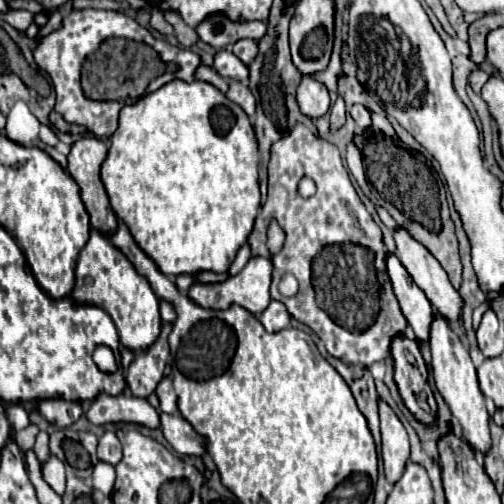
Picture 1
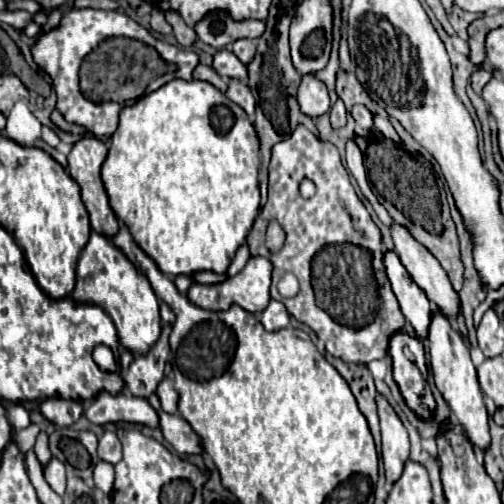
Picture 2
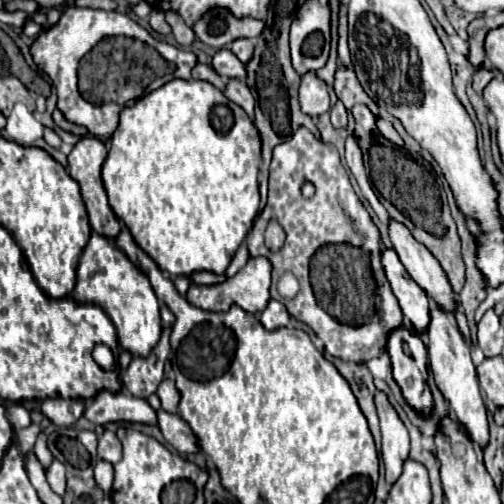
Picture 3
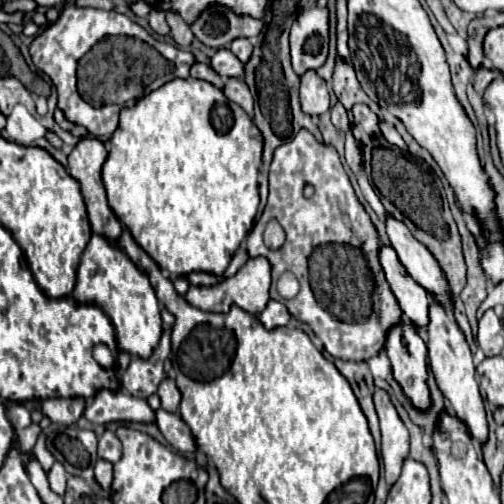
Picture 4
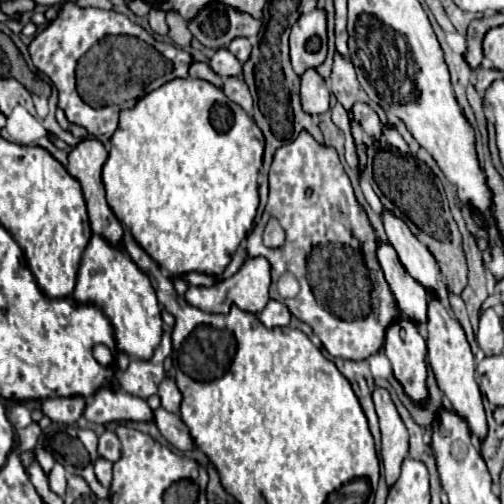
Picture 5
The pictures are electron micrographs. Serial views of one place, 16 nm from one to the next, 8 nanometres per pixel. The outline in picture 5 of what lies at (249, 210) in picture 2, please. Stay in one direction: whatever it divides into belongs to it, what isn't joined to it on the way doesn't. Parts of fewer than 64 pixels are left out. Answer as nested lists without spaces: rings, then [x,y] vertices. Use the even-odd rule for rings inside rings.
[[[176,78],[120,112],[118,130],[110,138],[110,156],[102,168],[106,198],[116,218],[166,274],[206,272],[218,276],[254,224],[260,201],[257,178],[262,152],[260,128],[220,88],[206,80]]]

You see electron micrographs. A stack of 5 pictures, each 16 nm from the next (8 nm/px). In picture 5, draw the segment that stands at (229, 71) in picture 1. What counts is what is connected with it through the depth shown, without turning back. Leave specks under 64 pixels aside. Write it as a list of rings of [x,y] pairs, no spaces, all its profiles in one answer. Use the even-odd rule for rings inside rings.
[[[226,48],[216,50],[216,54],[210,58],[210,68],[216,74],[220,74],[222,78],[242,76],[242,62],[236,60],[236,56],[230,50],[226,50]]]

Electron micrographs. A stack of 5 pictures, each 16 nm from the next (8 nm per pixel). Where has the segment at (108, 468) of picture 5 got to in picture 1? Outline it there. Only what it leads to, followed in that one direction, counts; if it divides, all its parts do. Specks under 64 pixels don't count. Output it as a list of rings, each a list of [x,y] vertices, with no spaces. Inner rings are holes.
[[[98,462],[94,466],[94,474],[92,474],[92,486],[94,490],[102,492],[104,496],[110,496],[112,492],[112,486],[114,486],[114,466],[112,464],[106,464],[106,462]]]

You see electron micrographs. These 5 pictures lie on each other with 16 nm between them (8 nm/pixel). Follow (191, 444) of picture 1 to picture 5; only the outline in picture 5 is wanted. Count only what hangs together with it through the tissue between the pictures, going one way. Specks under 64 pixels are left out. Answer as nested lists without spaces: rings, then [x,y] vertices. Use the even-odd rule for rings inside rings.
[[[158,408],[154,412],[154,422],[158,426],[158,430],[164,434],[164,438],[178,450],[186,452],[186,450],[194,450],[194,440],[190,436],[188,426],[182,422],[180,414],[172,414],[166,412],[164,408]]]

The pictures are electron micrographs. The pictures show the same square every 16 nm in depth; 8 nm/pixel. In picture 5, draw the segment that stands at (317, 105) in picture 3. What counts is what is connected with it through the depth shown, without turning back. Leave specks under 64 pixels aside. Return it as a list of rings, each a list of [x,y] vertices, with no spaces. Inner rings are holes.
[[[308,70],[302,74],[300,102],[302,102],[302,110],[312,116],[318,116],[328,110],[328,102],[330,102],[328,84],[322,76],[318,76],[316,70]]]

